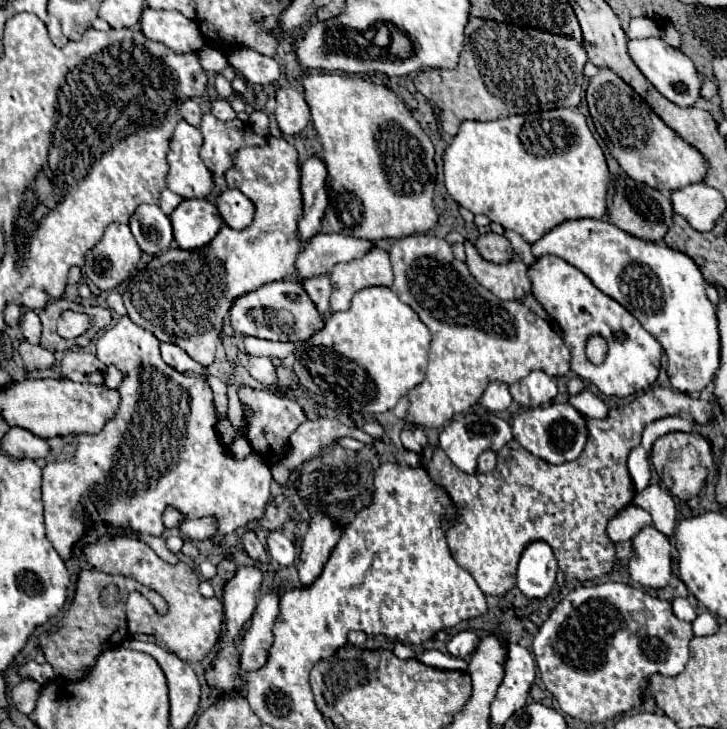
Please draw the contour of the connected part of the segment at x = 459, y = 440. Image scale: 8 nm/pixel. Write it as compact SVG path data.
M475 406L473 412L467 412L463 418L453 420L451 424L447 424L439 436L439 444L445 450L445 454L451 458L451 462L461 468L467 474L475 474L477 468L477 456L483 450L499 450L503 448L509 440L511 440L511 426L509 422L505 422L503 418L499 418L495 412L485 410Z

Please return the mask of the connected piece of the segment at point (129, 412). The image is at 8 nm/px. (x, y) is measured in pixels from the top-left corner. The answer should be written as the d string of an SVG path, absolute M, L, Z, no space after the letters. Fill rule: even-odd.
M123 316L97 340L97 358L103 364L113 364L125 372L125 380L117 388L121 394L119 410L99 434L79 434L79 444L71 460L51 462L43 468L47 538L63 560L73 558L73 548L85 534L85 518L87 528L93 524L107 524L111 528L123 528L125 532L151 534L151 514L163 514L163 510L171 506L191 520L211 516L217 522L213 544L219 544L223 536L235 532L237 528L245 528L249 522L263 518L273 482L271 470L257 456L249 456L239 462L227 454L227 448L219 442L217 432L213 432L213 392L205 378L181 374L167 366L159 354L159 340L151 336L151 332L133 324L129 316ZM87 496L89 514L85 514Z

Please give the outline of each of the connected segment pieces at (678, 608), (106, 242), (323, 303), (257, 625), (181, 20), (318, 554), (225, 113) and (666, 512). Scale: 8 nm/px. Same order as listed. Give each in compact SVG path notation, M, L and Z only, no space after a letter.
M675 598L675 600L673 600L673 614L675 614L679 620L685 620L685 622L693 622L695 616L697 616L687 598Z
M109 224L103 240L87 254L83 274L99 290L117 288L139 264L141 250L127 224Z
M329 274L311 276L311 278L303 280L303 288L311 296L311 300L315 302L319 312L327 314L329 312L329 294L331 294L331 276Z
M267 594L261 596L251 624L241 642L239 668L241 672L251 672L261 668L267 662L267 650L273 644L273 624L279 614L279 596Z
M145 6L141 16L141 32L149 40L167 44L175 52L197 50L203 44L203 36L197 24L185 18L181 12L153 10Z
M319 512L313 516L297 564L299 580L303 586L311 586L319 578L339 538L341 538L341 530L333 526L333 522L325 514Z
M217 98L217 100L213 100L213 104L211 104L211 114L215 116L215 118L219 118L219 120L235 120L235 112L233 112L233 108L229 106L229 102L227 100L221 100L221 98Z
M657 484L647 486L643 492L639 492L633 498L633 504L639 504L643 508L647 508L647 512L653 518L653 526L663 532L665 536L671 536L675 530L675 516L677 516L677 508L673 502L673 496L663 490Z

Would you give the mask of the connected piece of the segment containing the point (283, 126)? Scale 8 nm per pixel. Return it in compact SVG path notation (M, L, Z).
M279 88L275 120L285 136L301 134L309 124L309 108L303 94L295 88Z

